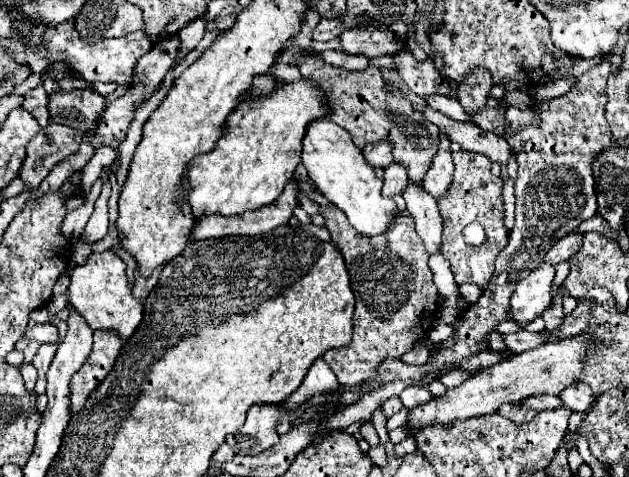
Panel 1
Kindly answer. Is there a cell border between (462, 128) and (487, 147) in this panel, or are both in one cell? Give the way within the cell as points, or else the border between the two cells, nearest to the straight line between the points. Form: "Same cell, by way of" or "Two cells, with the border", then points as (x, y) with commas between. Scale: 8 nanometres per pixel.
Same cell, by way of (472, 144)

